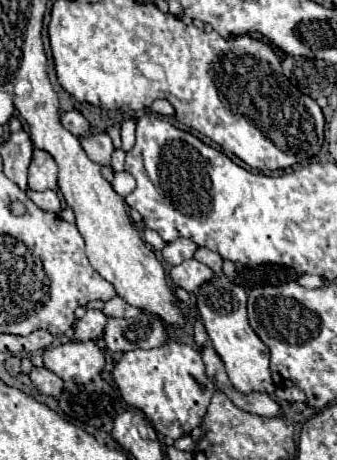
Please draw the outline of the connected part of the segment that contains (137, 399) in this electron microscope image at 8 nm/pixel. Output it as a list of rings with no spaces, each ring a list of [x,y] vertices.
[[[169,341],[161,347],[143,351],[127,351],[113,369],[113,379],[127,405],[145,413],[155,431],[165,437],[179,439],[201,425],[209,401],[215,393],[213,381],[205,375],[201,353],[189,345]]]

